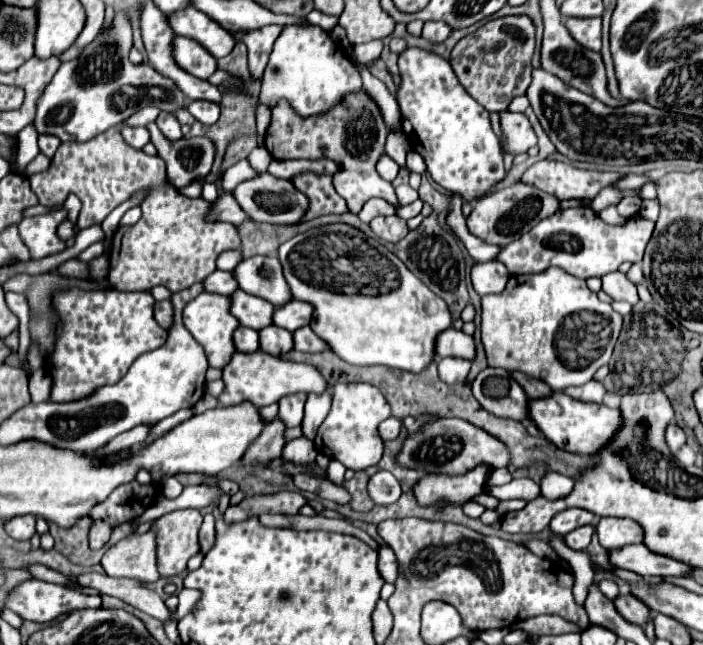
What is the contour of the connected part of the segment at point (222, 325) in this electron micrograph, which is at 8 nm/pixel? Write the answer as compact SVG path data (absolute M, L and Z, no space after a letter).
M200 293L184 307L184 325L190 335L204 347L208 365L222 369L224 363L228 363L228 357L232 357L232 353L236 351L232 347L232 331L238 327L238 323L228 313L228 297L216 293Z

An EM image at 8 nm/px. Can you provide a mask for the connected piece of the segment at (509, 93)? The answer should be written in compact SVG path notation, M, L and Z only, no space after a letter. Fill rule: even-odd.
M530 17L492 19L474 35L464 37L452 51L450 65L462 87L486 109L506 111L512 97L524 95L530 85L530 59L534 53L534 25Z

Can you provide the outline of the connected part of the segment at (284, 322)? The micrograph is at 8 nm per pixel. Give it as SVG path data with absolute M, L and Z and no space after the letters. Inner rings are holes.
M288 301L284 303L282 307L274 309L274 315L272 315L272 323L276 327L282 327L282 329L288 329L288 331L296 331L296 327L304 327L308 325L308 319L312 317L312 307L304 301Z

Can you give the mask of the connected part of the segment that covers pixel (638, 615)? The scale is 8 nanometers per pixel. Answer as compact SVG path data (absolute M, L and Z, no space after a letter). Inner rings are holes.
M618 595L614 601L618 613L632 625L640 625L644 627L650 621L650 611L648 607L644 607L644 603L640 603L640 599L636 599L634 595Z

